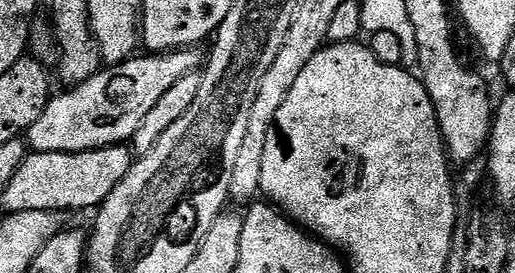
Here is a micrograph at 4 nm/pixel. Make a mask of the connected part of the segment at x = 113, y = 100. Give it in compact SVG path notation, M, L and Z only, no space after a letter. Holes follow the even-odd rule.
M180 49L166 53L143 53L143 56L101 69L89 81L72 86L64 95L52 94L45 113L33 121L25 142L32 152L77 153L96 151L102 147L126 144L137 133L149 109L181 77L196 74L201 67L198 50ZM108 70L108 71L107 71Z

